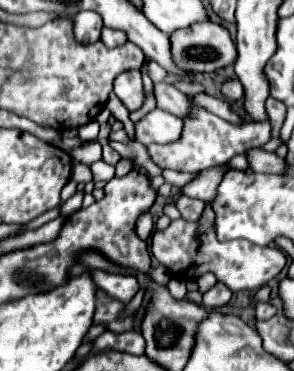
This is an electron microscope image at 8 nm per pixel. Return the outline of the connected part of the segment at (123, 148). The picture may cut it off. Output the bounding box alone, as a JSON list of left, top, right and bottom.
[109,140,162,178]

